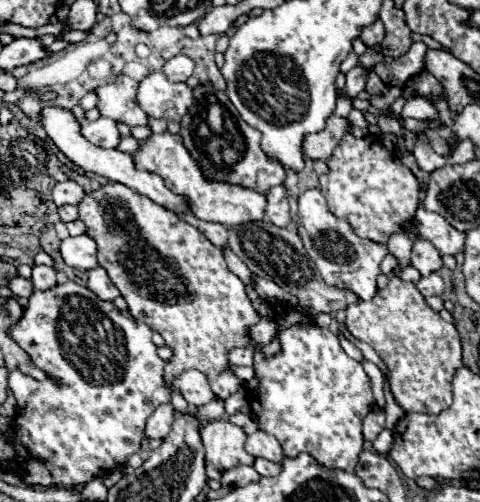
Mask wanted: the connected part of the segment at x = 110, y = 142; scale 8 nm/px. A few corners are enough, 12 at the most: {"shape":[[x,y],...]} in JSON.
{"shape":[[100,117],[82,123],[82,135],[102,149],[120,143],[116,121]]}

